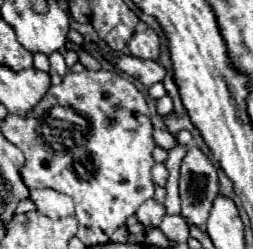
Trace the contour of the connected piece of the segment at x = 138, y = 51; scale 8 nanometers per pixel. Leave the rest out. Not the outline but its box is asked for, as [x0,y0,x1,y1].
[127,27,161,61]

